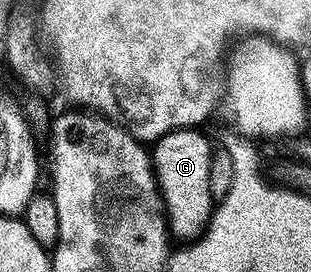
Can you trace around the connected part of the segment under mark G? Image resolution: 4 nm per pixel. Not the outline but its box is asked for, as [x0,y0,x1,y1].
[152,128,212,243]

